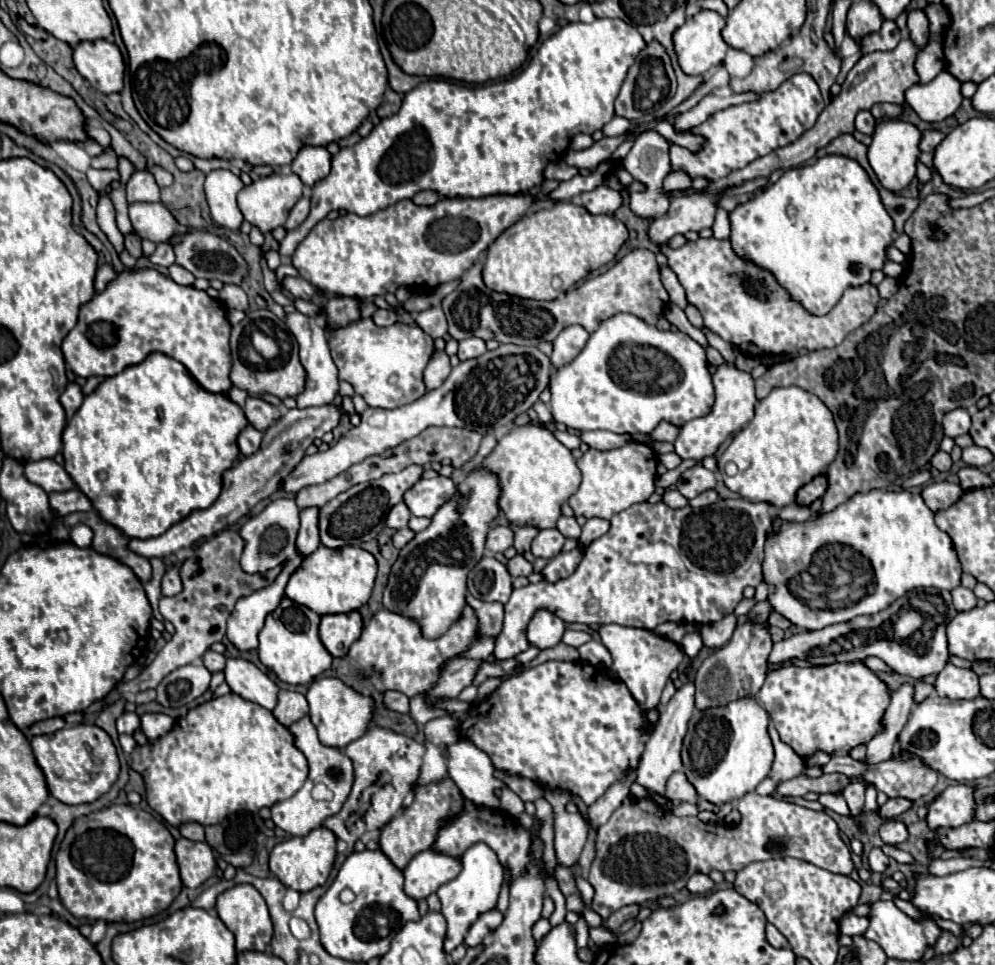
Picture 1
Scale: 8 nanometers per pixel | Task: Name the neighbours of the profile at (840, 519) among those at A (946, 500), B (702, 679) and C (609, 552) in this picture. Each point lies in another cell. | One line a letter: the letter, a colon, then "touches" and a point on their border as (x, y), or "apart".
A: touches (926, 504)
B: touches (770, 604)
C: touches (763, 546)

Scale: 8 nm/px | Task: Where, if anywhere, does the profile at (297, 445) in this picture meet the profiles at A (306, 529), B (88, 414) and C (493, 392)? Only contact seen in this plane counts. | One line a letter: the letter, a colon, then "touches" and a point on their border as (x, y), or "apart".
A: apart
B: touches (191, 511)
C: touches (291, 472)

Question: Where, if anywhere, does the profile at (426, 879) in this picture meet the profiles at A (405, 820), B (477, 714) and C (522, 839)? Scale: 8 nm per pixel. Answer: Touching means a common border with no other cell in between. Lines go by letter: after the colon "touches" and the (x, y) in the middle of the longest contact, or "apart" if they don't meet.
A: touches (413, 856)
B: apart
C: touches (445, 853)

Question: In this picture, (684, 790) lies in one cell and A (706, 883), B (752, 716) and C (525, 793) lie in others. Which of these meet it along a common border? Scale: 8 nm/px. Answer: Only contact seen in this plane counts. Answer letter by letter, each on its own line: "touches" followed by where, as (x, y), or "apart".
A: apart
B: touches (691, 784)
C: apart

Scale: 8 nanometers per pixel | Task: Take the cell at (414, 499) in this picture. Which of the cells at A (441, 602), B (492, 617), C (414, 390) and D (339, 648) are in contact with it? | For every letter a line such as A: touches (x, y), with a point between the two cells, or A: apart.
A: touches (445, 501)
B: apart
C: apart
D: apart

